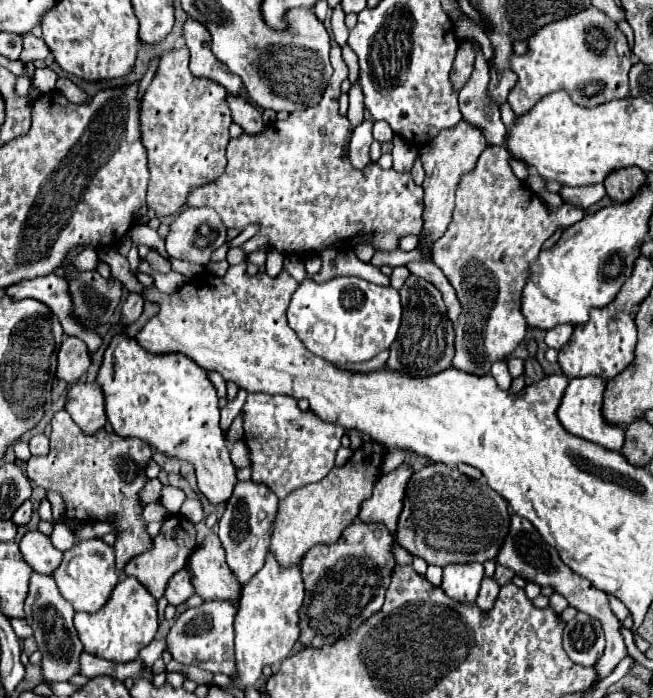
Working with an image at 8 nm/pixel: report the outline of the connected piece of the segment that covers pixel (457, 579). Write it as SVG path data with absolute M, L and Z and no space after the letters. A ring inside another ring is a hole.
M451 563L451 567L443 567L441 589L445 591L447 597L455 599L457 603L475 603L481 579L483 579L483 565Z

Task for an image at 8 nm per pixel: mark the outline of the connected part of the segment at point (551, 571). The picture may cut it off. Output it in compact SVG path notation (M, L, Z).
M513 515L511 517L511 529L509 529L509 535L497 555L497 563L511 569L515 575L523 577L525 581L535 581L539 583L541 587L549 585L555 589L555 593L563 595L569 603L569 607L575 607L577 611L583 611L595 619L601 621L601 627L603 627L603 633L605 633L605 639L607 639L607 645L605 645L605 653L601 655L601 659L597 661L597 671L599 671L599 677L607 677L615 667L617 663L627 655L627 649L625 649L625 643L623 643L623 635L619 631L621 623L619 619L613 615L611 607L609 607L609 597L607 593L599 591L589 579L583 579L581 575L573 573L557 555L557 551L543 541L543 537L535 531L535 527L519 517L519 515Z

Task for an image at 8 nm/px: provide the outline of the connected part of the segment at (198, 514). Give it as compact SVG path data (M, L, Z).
M185 499L181 505L181 513L191 521L191 523L199 523L205 519L203 515L203 507L199 499Z

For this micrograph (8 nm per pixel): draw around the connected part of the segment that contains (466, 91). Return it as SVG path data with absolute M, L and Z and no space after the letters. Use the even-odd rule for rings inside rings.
M477 49L473 75L459 91L459 111L463 115L463 121L483 133L487 145L503 145L507 129L499 117L499 105L495 105L487 93L487 85L489 65L483 59L481 49Z

